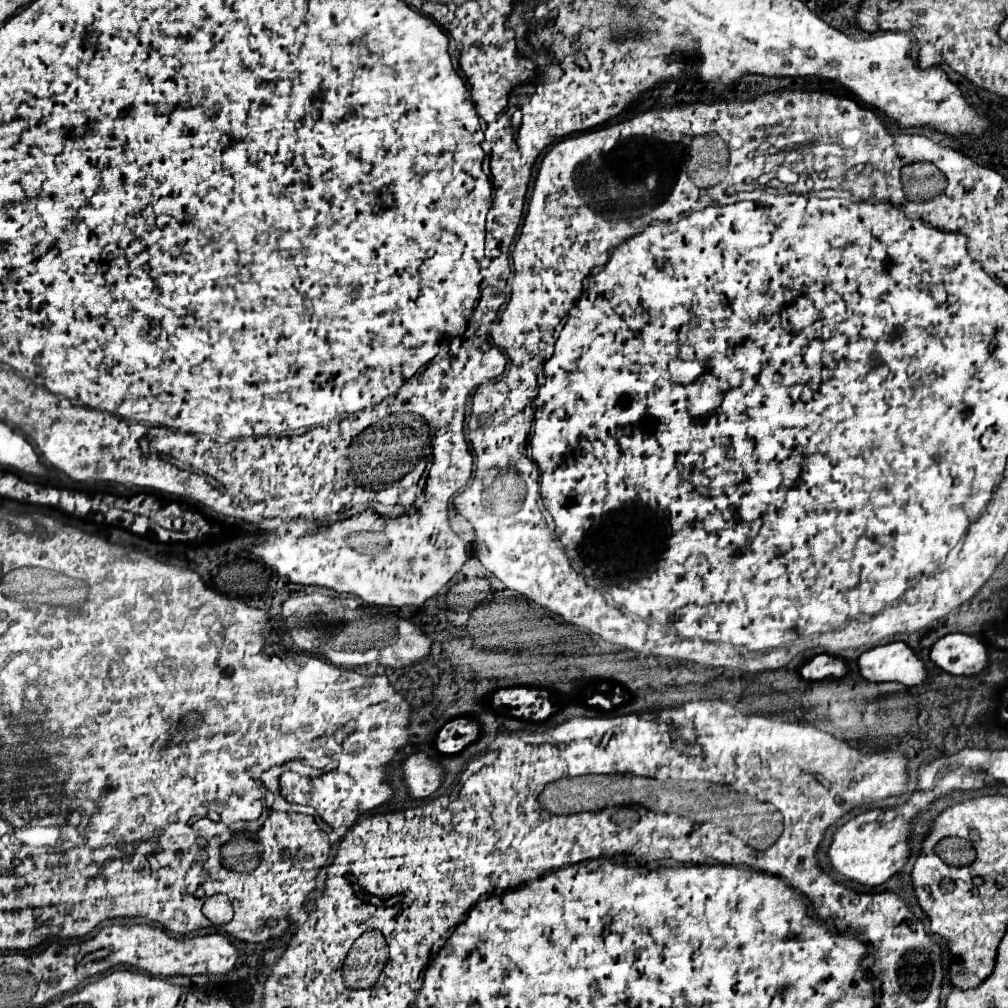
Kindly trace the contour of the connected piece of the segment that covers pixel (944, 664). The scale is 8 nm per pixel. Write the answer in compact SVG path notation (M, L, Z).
M949 633L933 643L929 659L951 675L975 675L987 665L987 647L973 635Z

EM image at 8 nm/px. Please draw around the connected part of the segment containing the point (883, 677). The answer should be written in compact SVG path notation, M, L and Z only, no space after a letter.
M903 641L873 647L855 661L867 681L899 681L905 687L919 685L927 679L927 667Z

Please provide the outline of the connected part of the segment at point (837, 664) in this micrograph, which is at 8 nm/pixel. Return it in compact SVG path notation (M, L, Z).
M815 655L811 659L807 659L799 671L801 679L805 681L823 681L823 679L841 679L847 673L847 665L843 659L839 657L831 657L831 655Z

